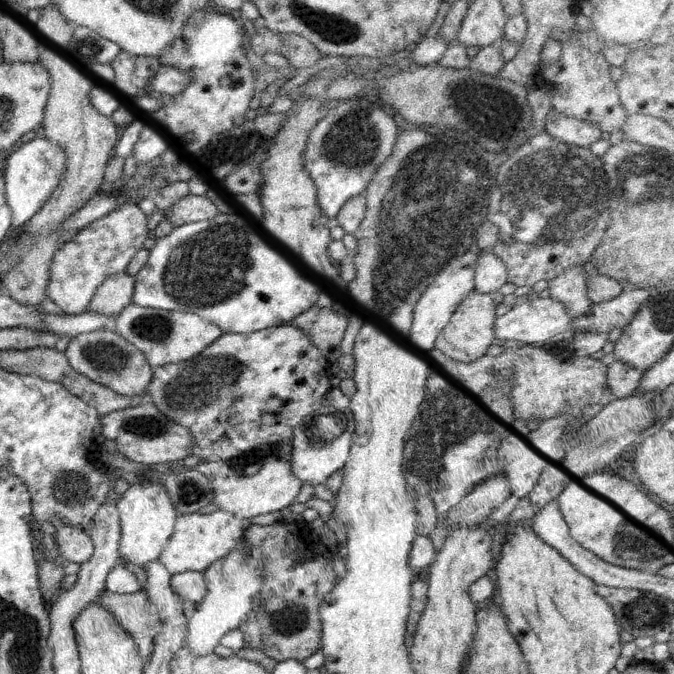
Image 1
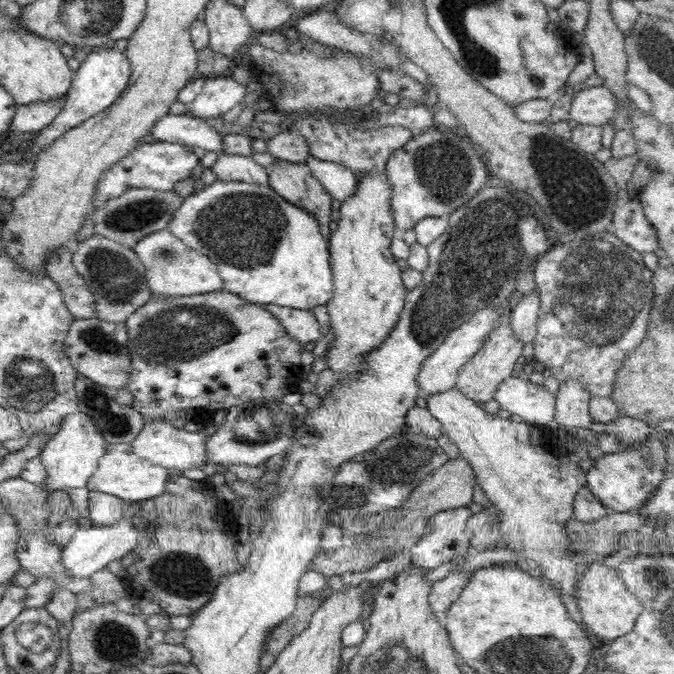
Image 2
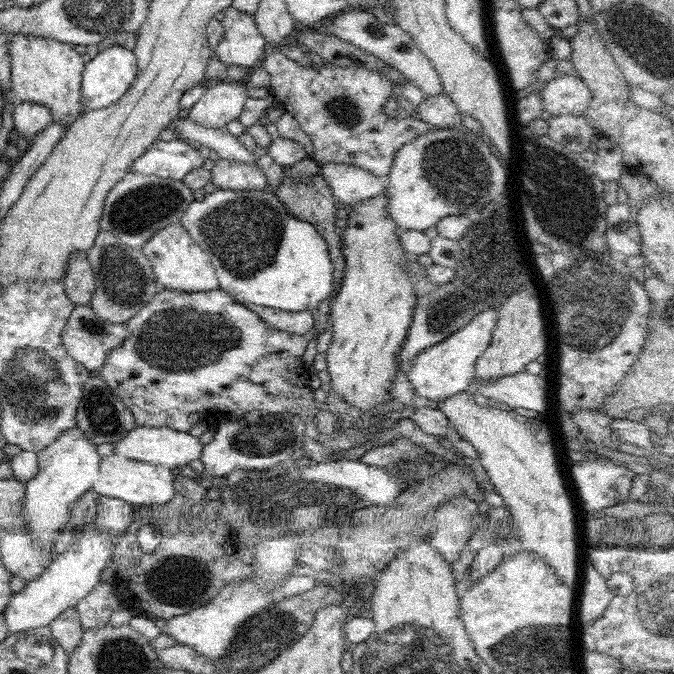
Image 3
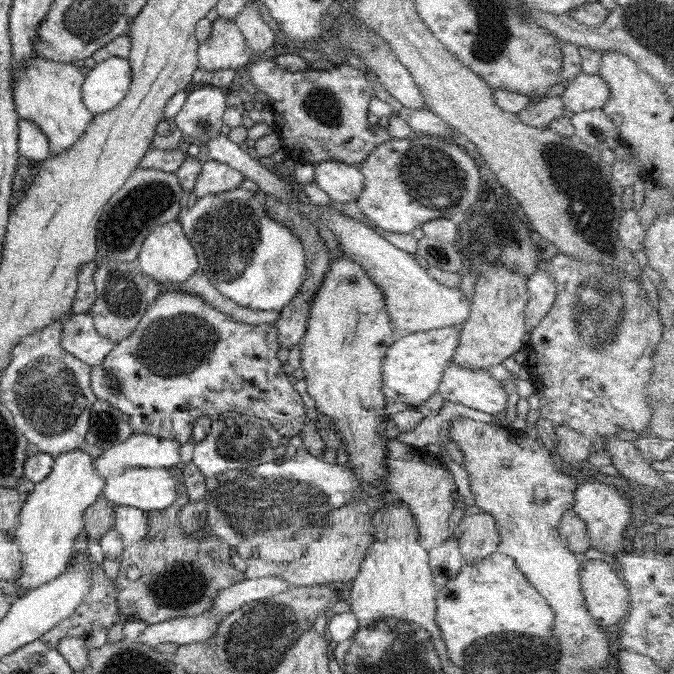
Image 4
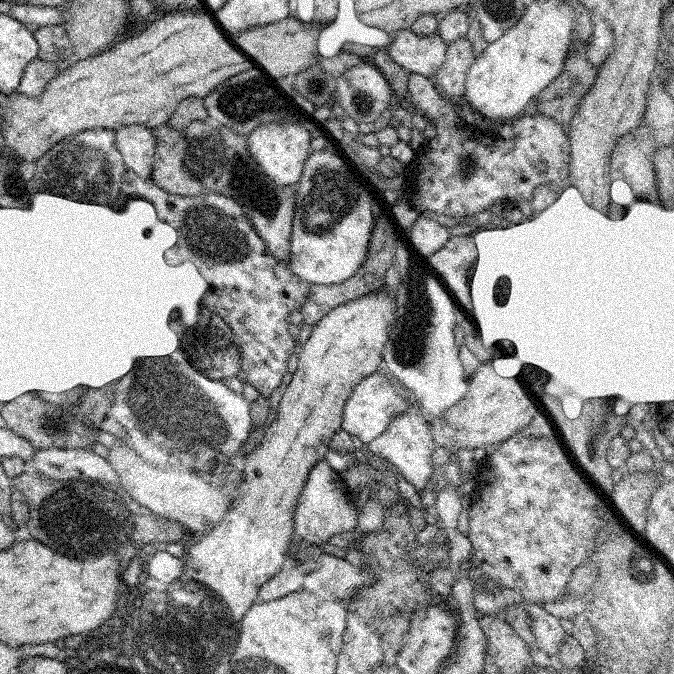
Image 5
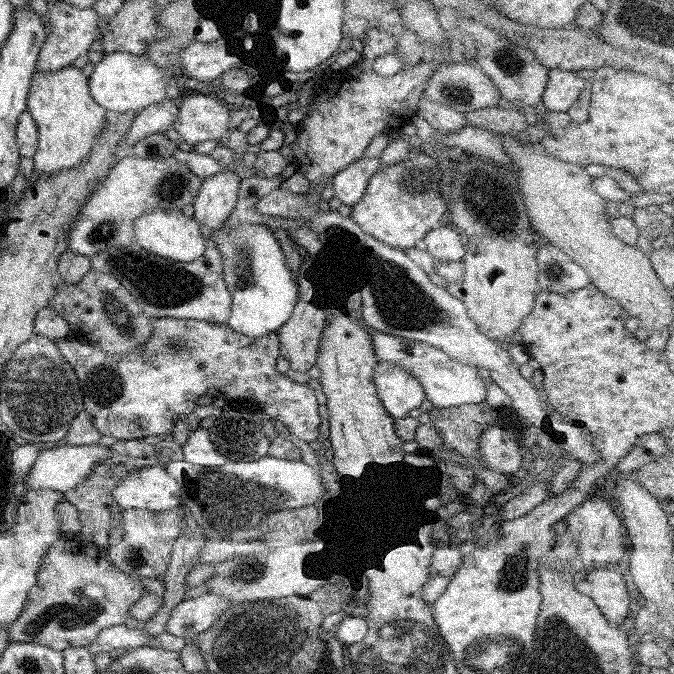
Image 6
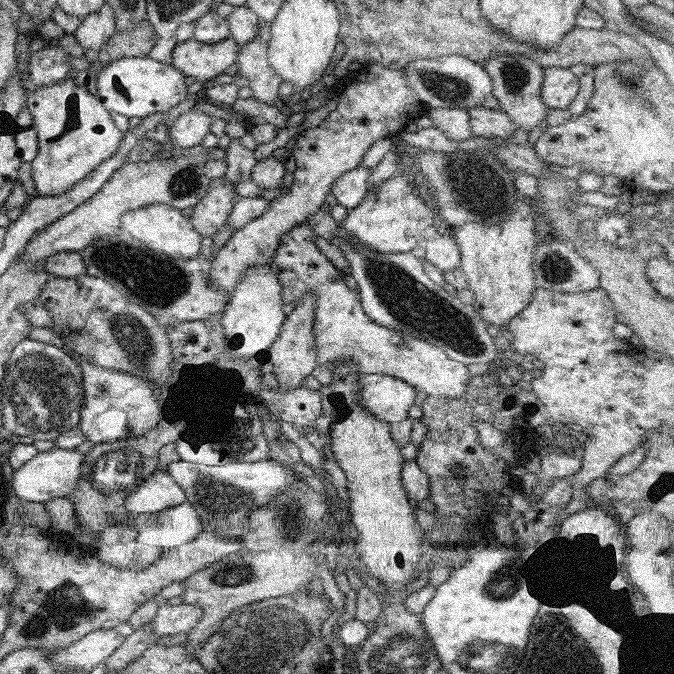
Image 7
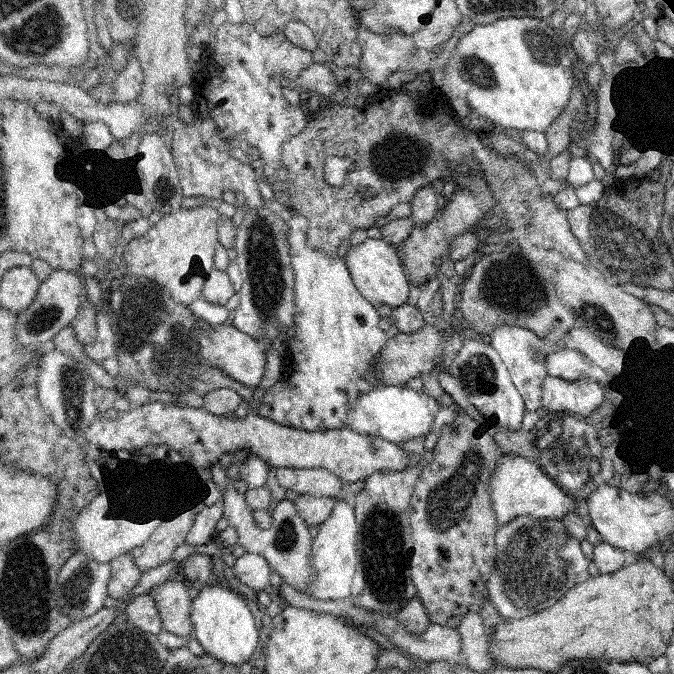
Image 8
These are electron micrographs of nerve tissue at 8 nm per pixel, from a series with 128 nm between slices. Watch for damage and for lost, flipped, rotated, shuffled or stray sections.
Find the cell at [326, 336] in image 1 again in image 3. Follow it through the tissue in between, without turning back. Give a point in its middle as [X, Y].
[299, 323]

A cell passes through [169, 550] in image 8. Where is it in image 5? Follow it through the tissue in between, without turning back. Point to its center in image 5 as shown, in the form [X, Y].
[459, 57]

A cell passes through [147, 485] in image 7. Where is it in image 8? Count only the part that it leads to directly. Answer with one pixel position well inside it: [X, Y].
[583, 396]

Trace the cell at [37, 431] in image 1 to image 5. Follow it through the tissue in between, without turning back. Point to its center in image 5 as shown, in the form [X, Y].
[75, 183]

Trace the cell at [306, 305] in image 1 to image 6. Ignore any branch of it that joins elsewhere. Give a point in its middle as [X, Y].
[263, 295]

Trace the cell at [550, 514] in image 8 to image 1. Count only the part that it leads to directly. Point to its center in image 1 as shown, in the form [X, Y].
[237, 396]

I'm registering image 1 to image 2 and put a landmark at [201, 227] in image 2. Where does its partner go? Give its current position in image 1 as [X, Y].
[172, 284]

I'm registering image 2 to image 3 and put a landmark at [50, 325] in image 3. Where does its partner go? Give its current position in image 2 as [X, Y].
[46, 335]

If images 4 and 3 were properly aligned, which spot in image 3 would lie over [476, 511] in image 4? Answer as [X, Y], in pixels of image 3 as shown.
[502, 508]

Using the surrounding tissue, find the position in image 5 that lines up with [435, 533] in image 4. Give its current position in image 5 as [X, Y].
[298, 553]

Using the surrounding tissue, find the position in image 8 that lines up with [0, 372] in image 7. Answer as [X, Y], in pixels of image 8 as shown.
[544, 612]

